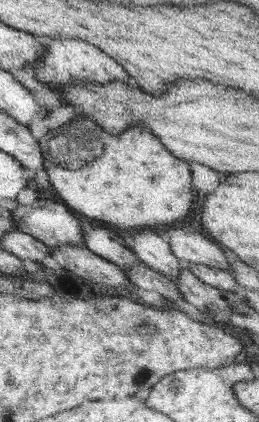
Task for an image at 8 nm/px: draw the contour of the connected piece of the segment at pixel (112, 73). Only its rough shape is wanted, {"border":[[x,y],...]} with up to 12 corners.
{"border":[[39,37],[42,57],[30,64],[54,91],[72,80],[136,80],[88,41]]}

